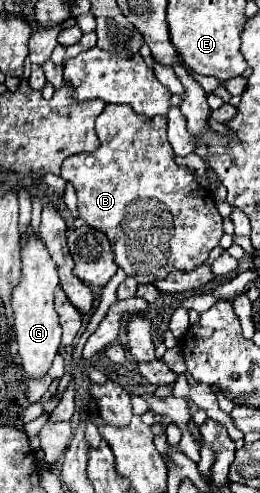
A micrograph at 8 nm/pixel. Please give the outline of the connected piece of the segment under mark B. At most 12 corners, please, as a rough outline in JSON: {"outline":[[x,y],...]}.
{"outline":[[107,104],[61,178],[139,284],[219,244],[167,116]]}

